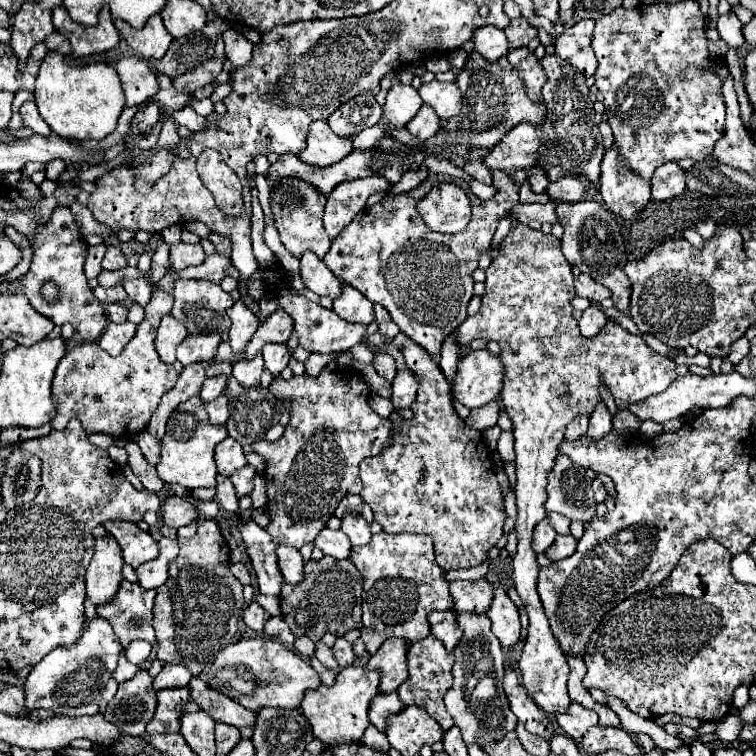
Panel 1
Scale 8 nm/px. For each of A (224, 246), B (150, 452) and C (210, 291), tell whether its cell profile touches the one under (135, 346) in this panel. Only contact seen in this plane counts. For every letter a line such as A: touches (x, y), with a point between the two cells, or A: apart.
A: touches (223, 255)
B: touches (136, 434)
C: touches (188, 278)

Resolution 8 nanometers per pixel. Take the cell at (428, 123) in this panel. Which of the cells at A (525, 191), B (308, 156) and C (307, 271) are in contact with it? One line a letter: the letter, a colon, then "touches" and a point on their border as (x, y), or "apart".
A: apart
B: apart
C: apart

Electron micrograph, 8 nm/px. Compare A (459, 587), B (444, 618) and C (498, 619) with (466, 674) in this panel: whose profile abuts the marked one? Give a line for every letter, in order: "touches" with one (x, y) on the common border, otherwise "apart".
A: touches (471, 612)
B: touches (460, 629)
C: touches (492, 631)

